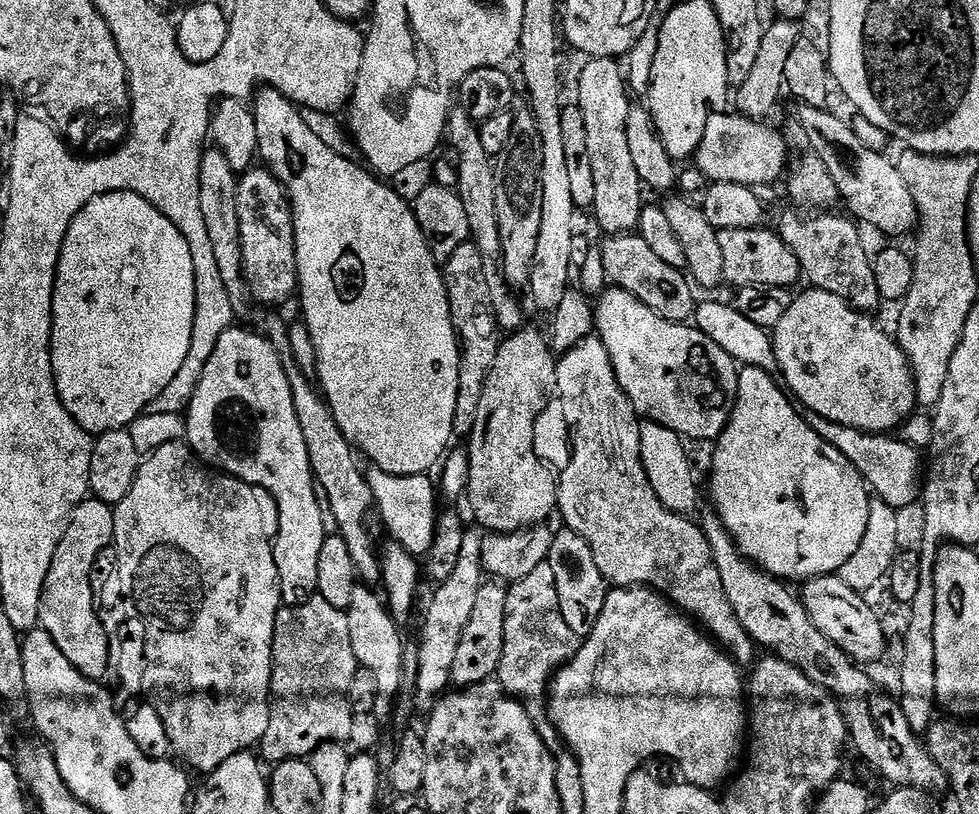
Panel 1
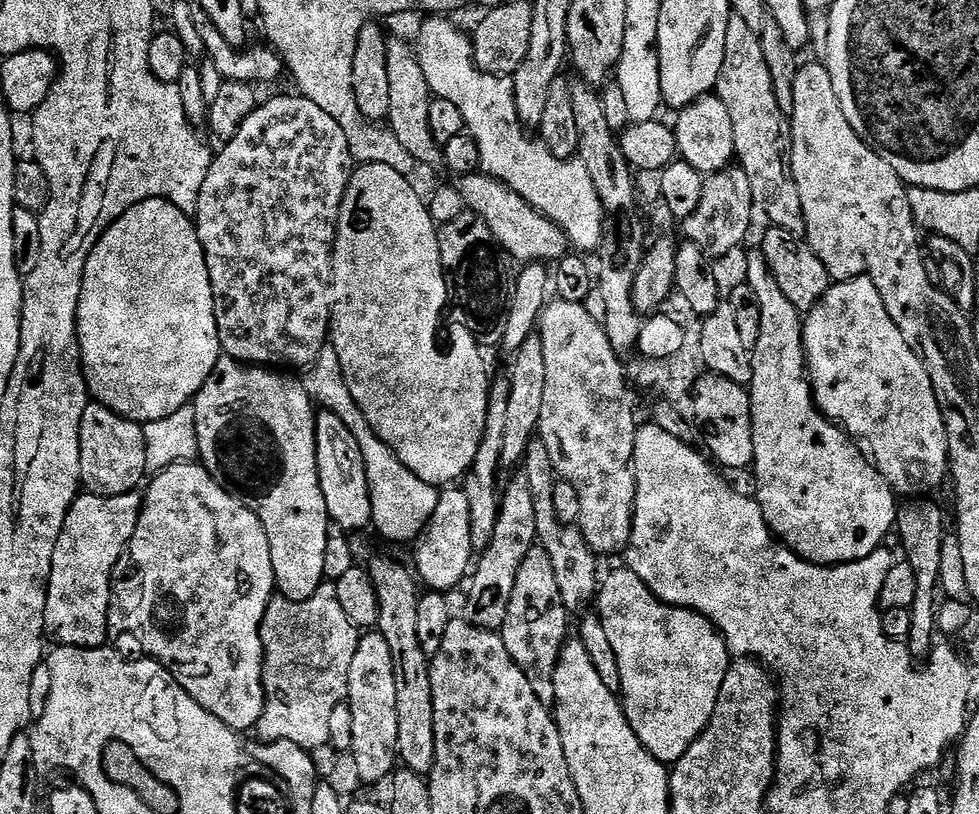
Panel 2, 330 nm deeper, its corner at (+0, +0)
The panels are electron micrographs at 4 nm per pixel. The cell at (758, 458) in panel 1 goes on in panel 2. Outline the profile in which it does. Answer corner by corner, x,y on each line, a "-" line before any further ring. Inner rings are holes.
759,251
748,256
748,276
746,282
758,294
758,306
762,310
762,334
758,338
755,348
751,349
752,357
752,437
754,438
754,473
756,472
756,492
754,498
759,502
762,514
766,518
772,535
791,548
797,556
808,560
811,564
835,566
837,564
852,563
855,560
865,560
868,555
876,551
885,543
884,539
893,535
896,527
896,509
898,507
897,493
886,482
886,478
872,463
871,459
862,451
861,445
853,440
839,424
832,423
816,406
816,398
812,395
812,386
806,375
806,361
804,359
804,330
802,327
802,313
778,290
778,282
774,282
774,274
770,274
768,263

